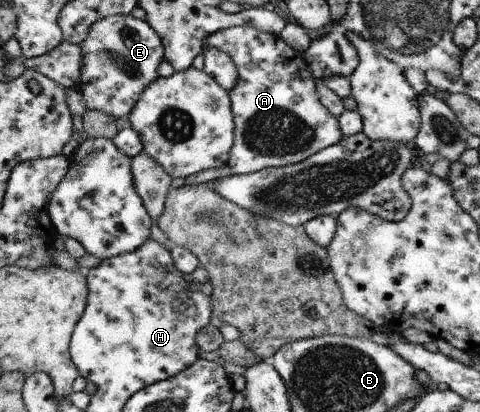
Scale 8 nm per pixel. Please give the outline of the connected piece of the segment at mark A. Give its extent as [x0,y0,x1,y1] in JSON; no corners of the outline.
[205,26,344,175]

